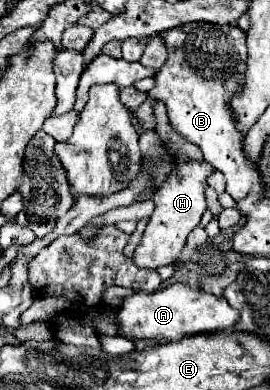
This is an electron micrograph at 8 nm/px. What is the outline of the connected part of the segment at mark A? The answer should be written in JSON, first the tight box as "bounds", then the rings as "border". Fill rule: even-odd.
{"bounds":[117,282,241,342],"border":[[[183,282],[169,284],[151,294],[135,292],[133,296],[125,298],[125,302],[117,312],[119,336],[125,336],[129,340],[163,338],[165,342],[175,342],[187,334],[199,334],[199,332],[207,334],[207,332],[227,330],[237,324],[237,318],[241,318],[241,314],[237,314],[237,310],[233,310],[223,296],[217,298],[215,294],[209,294],[201,288],[191,288]]]}

